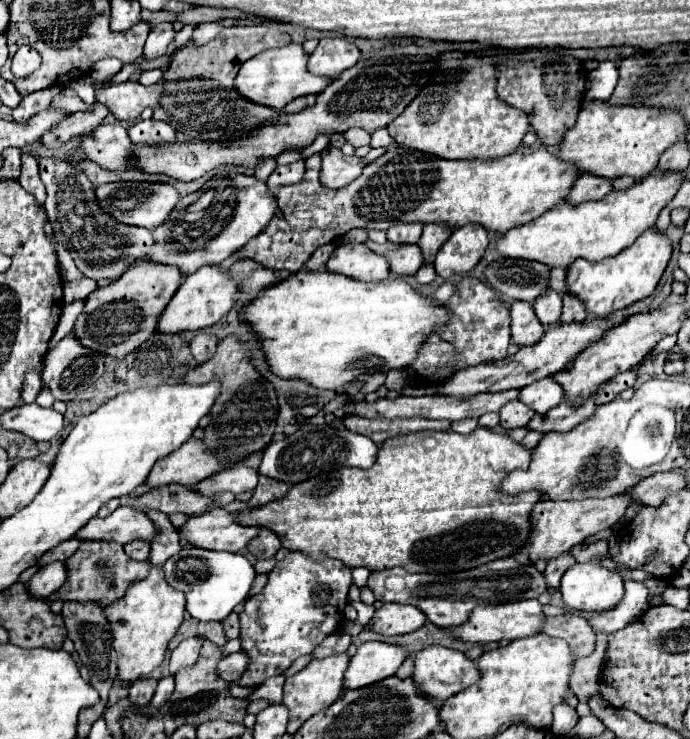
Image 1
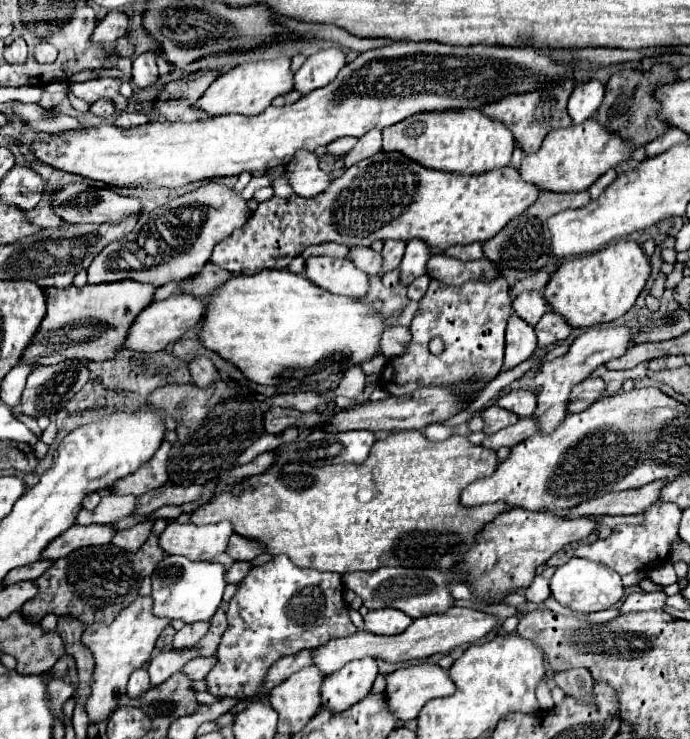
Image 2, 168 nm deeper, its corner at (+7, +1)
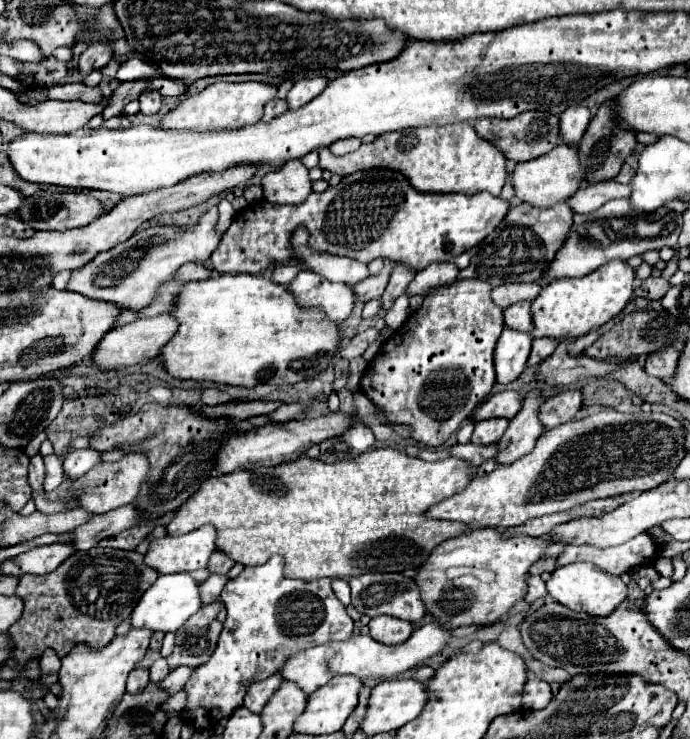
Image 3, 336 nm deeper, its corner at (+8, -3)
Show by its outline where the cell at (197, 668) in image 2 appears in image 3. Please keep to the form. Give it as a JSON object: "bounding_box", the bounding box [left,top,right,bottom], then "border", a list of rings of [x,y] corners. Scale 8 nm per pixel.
{"bounding_box":[158,667,192,695],"border":[[[178,667],[178,669],[174,669],[166,679],[164,679],[164,683],[158,683],[158,685],[162,685],[162,687],[166,687],[168,691],[172,691],[172,695],[174,693],[178,693],[182,687],[184,687],[184,683],[188,681],[188,677],[192,675],[192,667]]]}

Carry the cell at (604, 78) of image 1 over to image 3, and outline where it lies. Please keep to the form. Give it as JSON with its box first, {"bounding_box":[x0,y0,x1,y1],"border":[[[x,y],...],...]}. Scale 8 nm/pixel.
{"bounding_box":[560,105,590,143],"border":[[[572,105],[560,115],[560,135],[564,143],[578,143],[590,123],[590,109],[582,105]]]}

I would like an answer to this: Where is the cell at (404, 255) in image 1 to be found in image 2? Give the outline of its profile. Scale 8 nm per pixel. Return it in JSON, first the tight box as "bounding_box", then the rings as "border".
{"bounding_box":[347,247,381,275],"border":[[[351,247],[347,259],[351,259],[353,265],[367,275],[377,275],[381,271],[381,255],[371,247]]]}

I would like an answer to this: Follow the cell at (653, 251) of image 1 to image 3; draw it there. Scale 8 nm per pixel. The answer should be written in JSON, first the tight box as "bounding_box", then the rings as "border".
{"bounding_box":[532,259,636,341],"border":[[[614,259],[584,277],[566,277],[550,281],[532,301],[532,317],[534,317],[532,337],[548,335],[560,341],[568,337],[576,339],[592,329],[598,329],[600,325],[608,323],[610,319],[618,317],[624,311],[634,293],[634,279],[636,271],[626,261]]]}

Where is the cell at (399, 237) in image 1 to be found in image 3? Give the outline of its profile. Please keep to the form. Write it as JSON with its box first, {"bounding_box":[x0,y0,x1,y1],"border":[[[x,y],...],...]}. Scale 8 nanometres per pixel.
{"bounding_box":[354,259,394,301],"border":[[[384,259],[384,267],[382,267],[380,275],[370,275],[362,283],[356,283],[354,285],[354,293],[356,293],[358,301],[368,301],[368,299],[380,297],[384,293],[386,285],[388,285],[388,279],[390,279],[392,269],[394,269],[394,261]]]}

